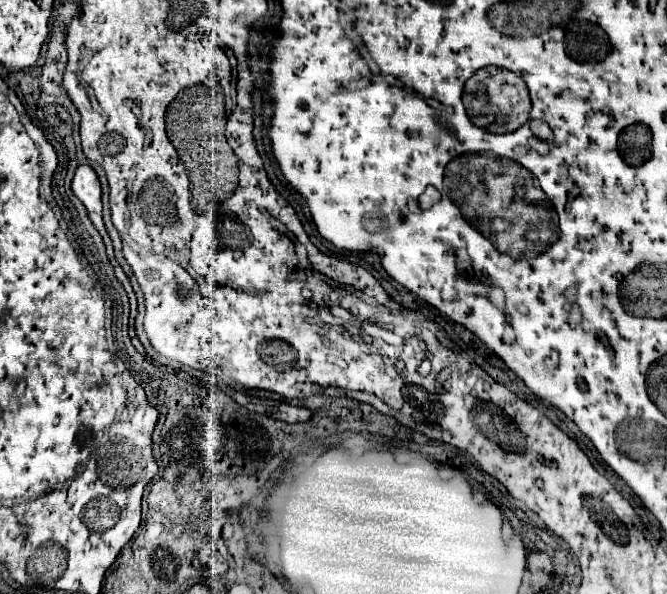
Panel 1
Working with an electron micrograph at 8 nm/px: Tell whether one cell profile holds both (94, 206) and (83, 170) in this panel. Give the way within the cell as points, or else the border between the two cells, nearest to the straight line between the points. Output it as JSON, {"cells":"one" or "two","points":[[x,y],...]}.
{"cells":"one","points":[[94,197]]}

